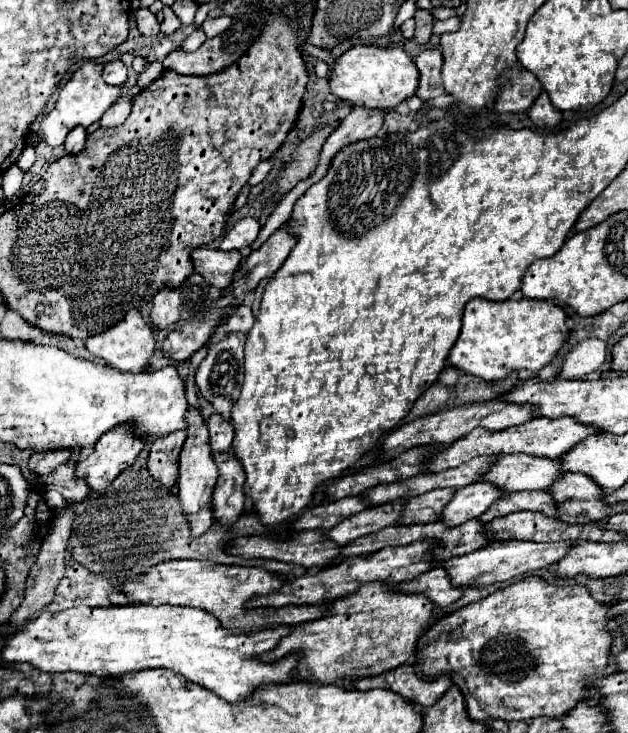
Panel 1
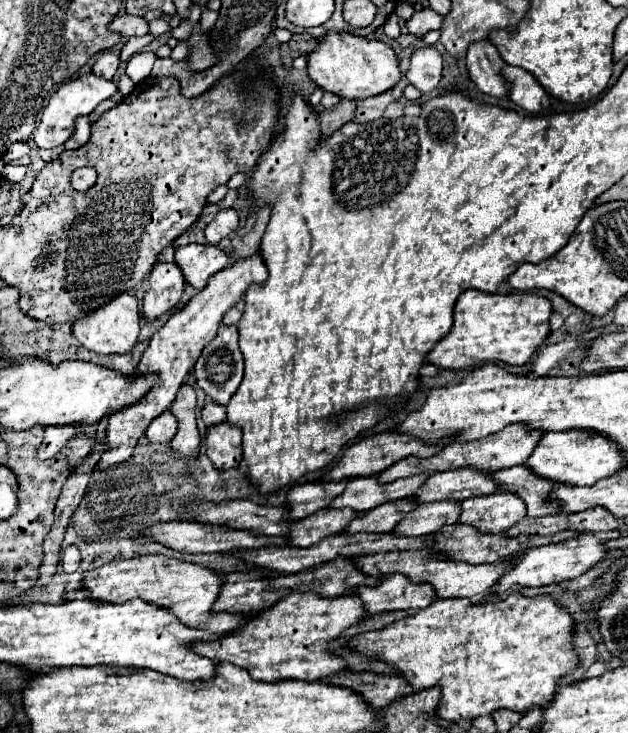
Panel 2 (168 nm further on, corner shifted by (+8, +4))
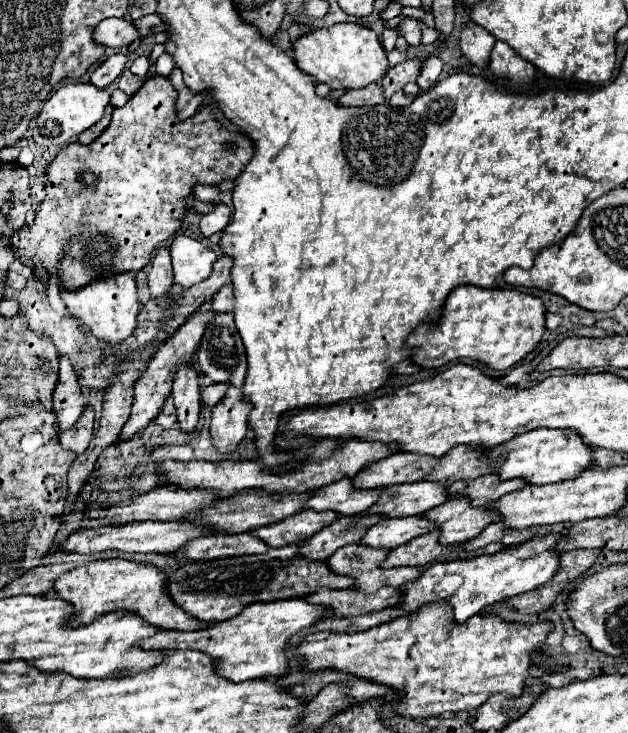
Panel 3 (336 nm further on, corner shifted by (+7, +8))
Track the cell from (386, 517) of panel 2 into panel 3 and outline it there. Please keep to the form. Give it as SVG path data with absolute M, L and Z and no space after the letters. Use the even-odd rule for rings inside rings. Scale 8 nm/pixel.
M366 514L366 516L340 516L334 524L322 528L318 534L314 534L310 540L302 544L300 556L310 560L328 560L338 548L360 542L368 528L378 524L382 516Z

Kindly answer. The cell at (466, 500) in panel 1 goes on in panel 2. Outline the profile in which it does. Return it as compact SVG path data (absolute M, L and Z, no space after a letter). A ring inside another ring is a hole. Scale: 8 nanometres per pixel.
M441 500L433 504L419 504L393 532L401 536L425 536L431 532L437 532L437 528L443 528L445 524L455 524L459 520L461 506L459 502Z

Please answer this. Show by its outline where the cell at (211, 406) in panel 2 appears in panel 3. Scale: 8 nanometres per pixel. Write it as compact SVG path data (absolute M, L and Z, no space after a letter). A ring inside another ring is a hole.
M208 384L204 390L202 390L202 402L212 408L216 406L218 402L222 402L222 398L226 396L226 390L228 386L226 384Z

